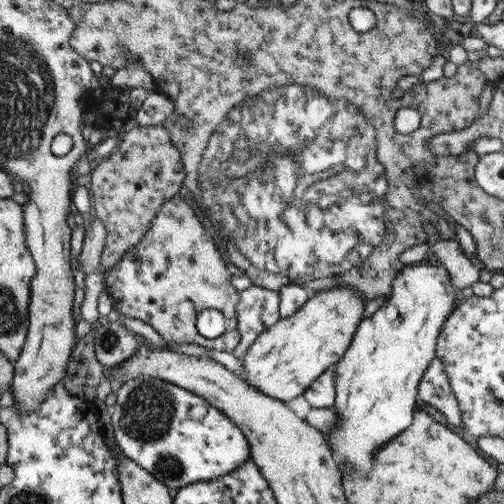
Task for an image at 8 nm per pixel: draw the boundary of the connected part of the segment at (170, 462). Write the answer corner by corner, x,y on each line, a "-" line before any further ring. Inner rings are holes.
135,378
123,383
116,392
116,397
116,404
112,408
110,418
118,447
130,460
147,469
152,476
156,477
156,480
163,481
169,489
179,489
192,483
207,483
208,480
214,480
235,471
251,459
251,444
243,429
227,413
207,404
204,397
188,389
165,382
160,378
-
200,404
207,406
207,412
202,419
197,420
189,416
188,410

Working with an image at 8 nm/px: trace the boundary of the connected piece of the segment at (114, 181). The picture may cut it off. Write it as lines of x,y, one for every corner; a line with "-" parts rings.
139,125
126,132
110,157
88,176
94,196
92,213
102,220
108,232
99,264
100,276
105,281
122,256
145,237
160,206
179,194
186,174
180,151
170,139
168,129
162,125

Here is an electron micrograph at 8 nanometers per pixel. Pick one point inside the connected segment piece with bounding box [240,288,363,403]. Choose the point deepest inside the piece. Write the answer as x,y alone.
289,357

